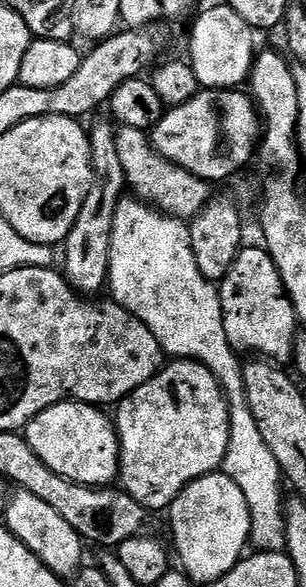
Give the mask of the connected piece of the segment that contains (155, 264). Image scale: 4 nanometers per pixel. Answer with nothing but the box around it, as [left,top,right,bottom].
[108,197,285,551]

